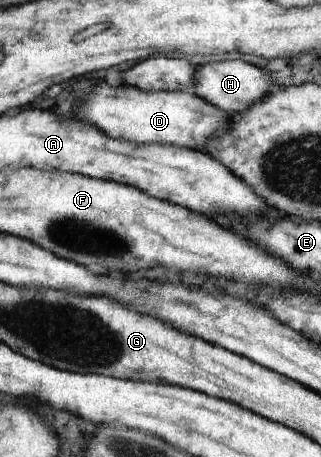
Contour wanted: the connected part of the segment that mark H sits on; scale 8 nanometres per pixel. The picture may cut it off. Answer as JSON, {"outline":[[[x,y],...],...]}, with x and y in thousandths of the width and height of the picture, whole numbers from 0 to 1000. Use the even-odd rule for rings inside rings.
{"outline":[[[660,133],[632,144],[611,149],[614,173],[601,188],[604,206],[651,221],[673,236],[685,236],[704,247],[738,247],[769,239],[779,230],[801,225],[807,219],[832,217],[841,204],[869,199],[866,188],[854,188],[835,171],[835,162],[798,142],[763,133]]]}

